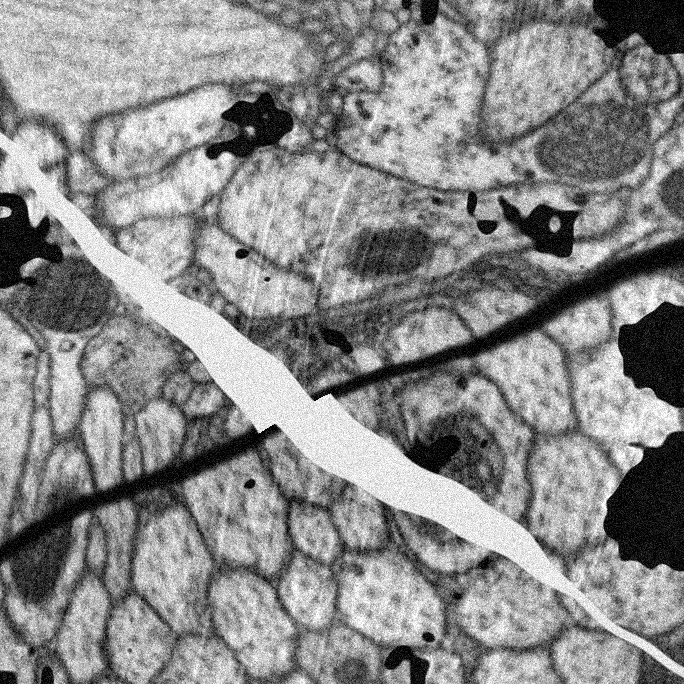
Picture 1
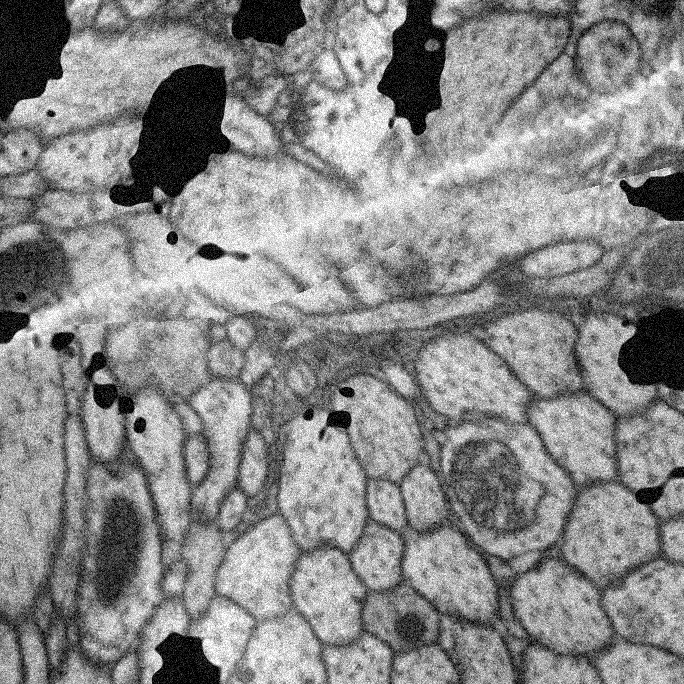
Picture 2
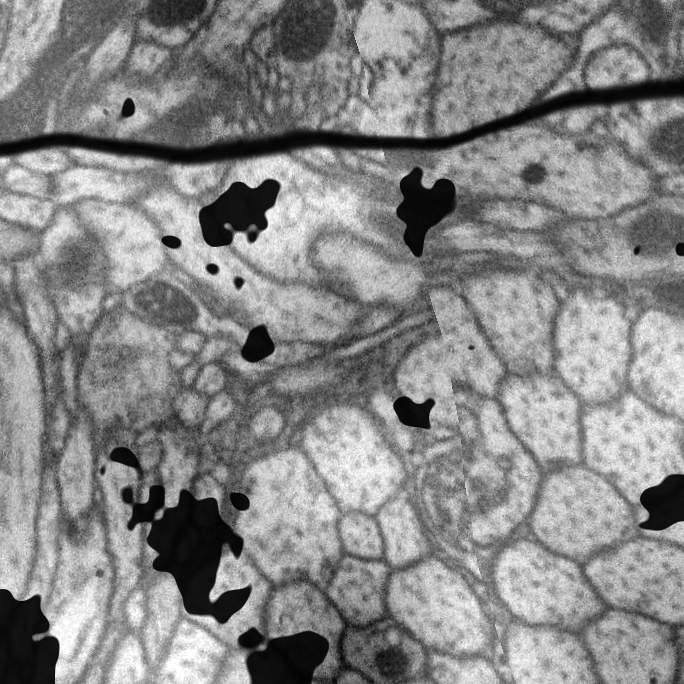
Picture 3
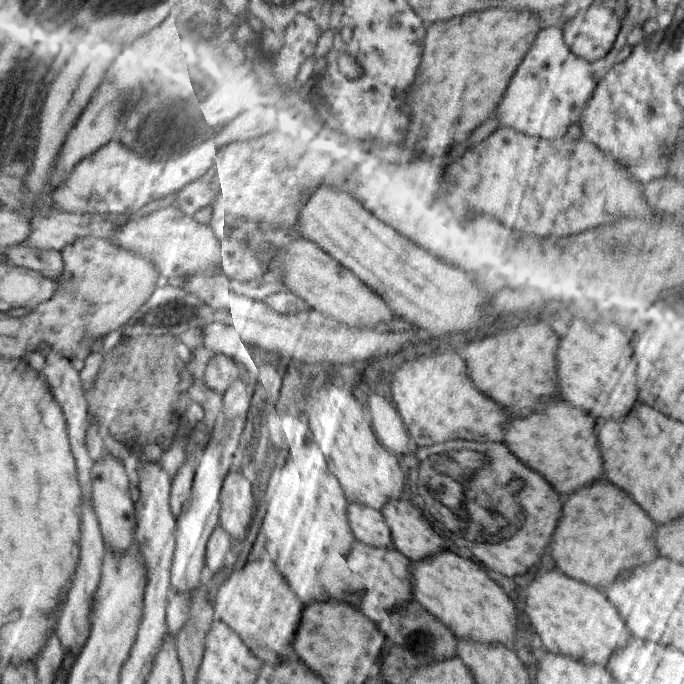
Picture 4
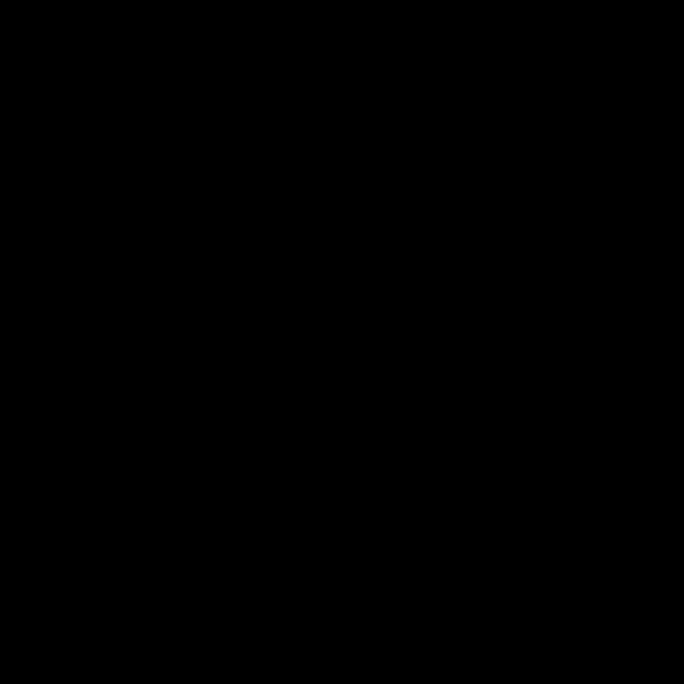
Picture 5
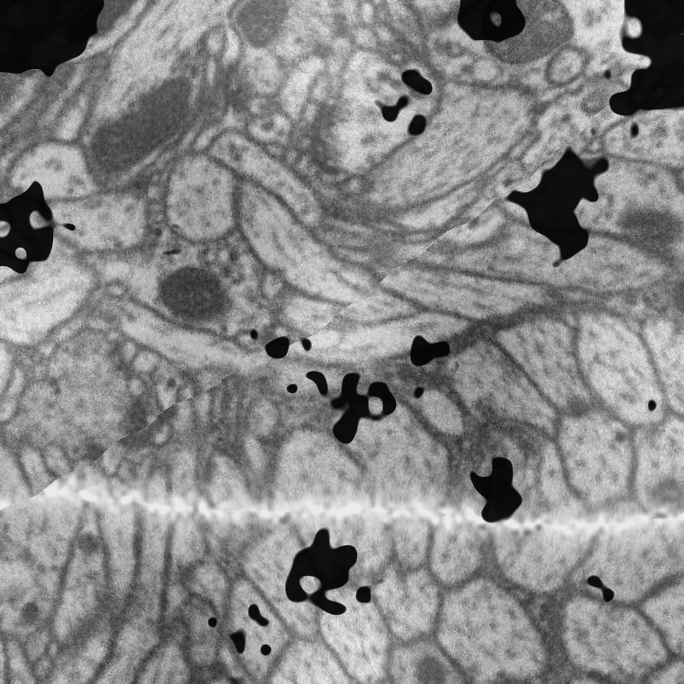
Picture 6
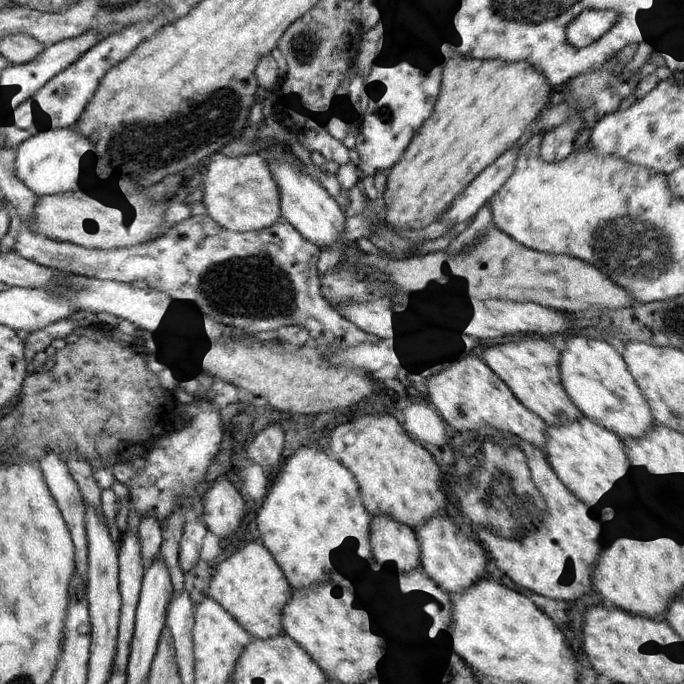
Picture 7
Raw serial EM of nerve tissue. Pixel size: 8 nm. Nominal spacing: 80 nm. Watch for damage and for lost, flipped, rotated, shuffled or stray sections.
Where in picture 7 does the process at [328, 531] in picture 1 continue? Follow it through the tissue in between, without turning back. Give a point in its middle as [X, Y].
[394, 546]

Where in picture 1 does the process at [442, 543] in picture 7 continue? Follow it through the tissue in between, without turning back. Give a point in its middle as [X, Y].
[360, 517]

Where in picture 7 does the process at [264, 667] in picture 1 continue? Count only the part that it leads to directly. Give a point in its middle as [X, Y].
[330, 623]

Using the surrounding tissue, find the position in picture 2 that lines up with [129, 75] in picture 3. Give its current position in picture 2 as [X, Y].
[89, 51]

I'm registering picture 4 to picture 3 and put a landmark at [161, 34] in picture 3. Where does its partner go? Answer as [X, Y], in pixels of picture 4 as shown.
[125, 22]

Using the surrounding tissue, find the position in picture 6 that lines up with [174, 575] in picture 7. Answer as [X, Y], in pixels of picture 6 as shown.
[209, 551]

